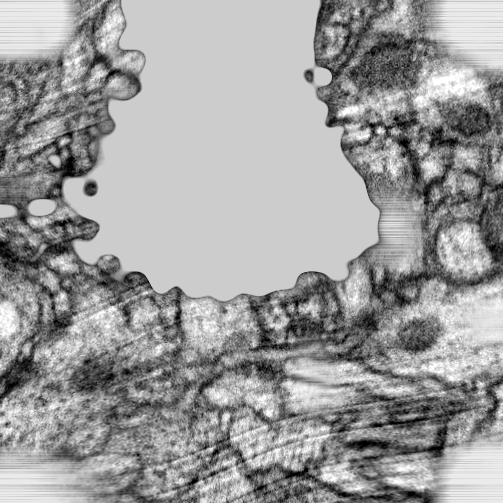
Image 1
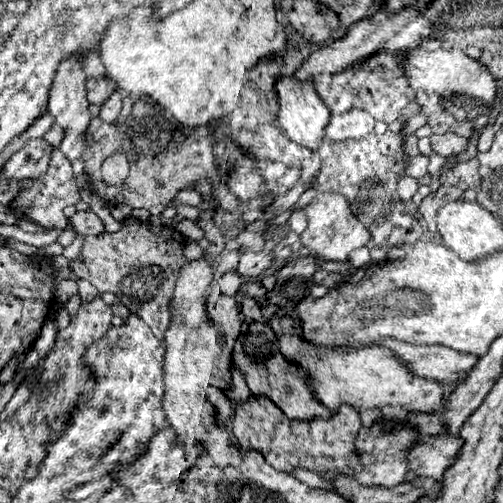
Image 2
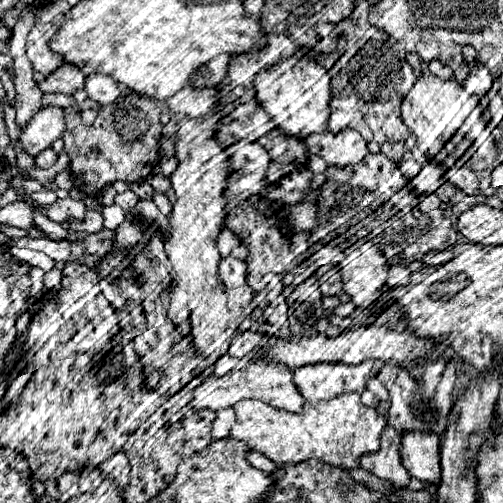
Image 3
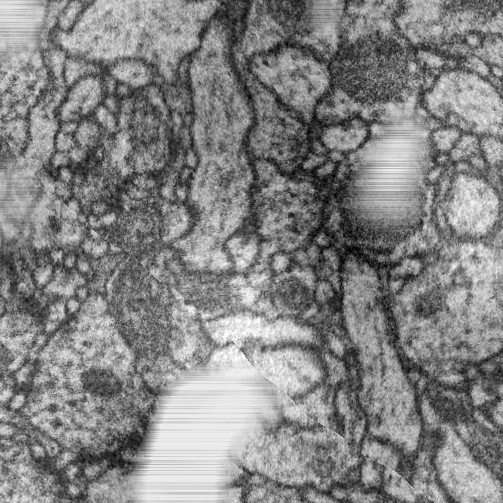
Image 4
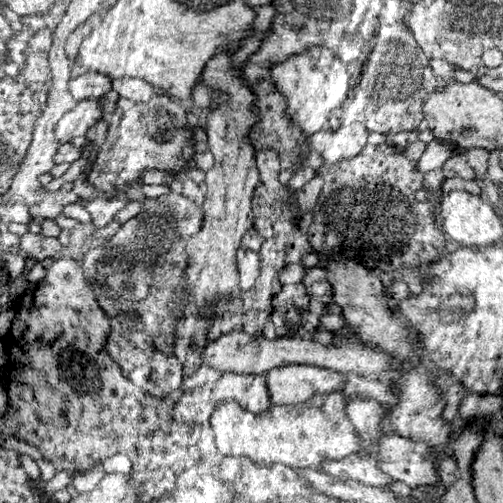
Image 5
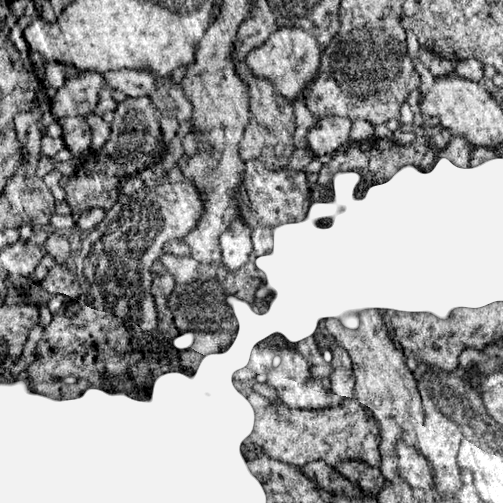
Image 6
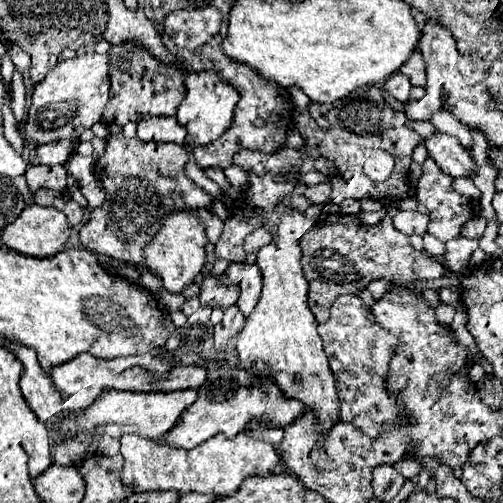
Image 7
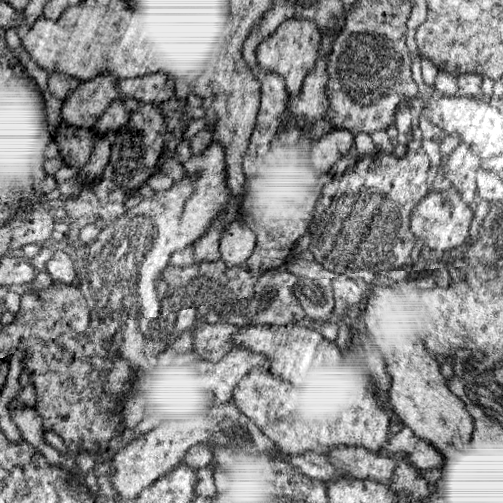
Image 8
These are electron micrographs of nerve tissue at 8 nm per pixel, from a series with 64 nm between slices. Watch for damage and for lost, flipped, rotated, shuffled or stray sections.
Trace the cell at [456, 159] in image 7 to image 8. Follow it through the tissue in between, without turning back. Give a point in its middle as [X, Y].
[92, 99]

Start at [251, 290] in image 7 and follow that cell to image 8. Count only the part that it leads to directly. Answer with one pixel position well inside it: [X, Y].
[237, 242]

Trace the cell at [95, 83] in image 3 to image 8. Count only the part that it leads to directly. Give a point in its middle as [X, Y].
[152, 89]

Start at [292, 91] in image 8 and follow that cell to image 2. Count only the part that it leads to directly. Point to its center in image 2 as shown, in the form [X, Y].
[303, 113]

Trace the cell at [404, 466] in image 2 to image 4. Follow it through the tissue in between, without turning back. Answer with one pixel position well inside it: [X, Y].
[356, 494]

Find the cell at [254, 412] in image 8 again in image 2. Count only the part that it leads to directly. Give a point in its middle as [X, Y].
[268, 428]

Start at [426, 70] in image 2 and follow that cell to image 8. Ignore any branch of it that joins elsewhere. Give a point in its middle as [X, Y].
[482, 127]

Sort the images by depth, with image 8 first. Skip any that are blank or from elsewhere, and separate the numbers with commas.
8, 6, 4, 5, 3, 1, 7, 2

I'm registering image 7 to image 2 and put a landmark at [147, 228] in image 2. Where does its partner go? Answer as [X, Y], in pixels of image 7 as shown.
[340, 215]

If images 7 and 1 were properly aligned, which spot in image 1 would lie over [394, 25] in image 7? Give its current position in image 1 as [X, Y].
[119, 25]

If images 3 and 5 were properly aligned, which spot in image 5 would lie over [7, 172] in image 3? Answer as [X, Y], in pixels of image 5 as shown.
[17, 165]

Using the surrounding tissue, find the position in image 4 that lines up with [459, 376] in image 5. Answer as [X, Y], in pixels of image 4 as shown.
[422, 373]

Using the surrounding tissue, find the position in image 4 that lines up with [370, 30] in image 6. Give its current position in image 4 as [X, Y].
[374, 40]

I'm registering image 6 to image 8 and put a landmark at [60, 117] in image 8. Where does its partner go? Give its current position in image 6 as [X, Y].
[60, 103]

